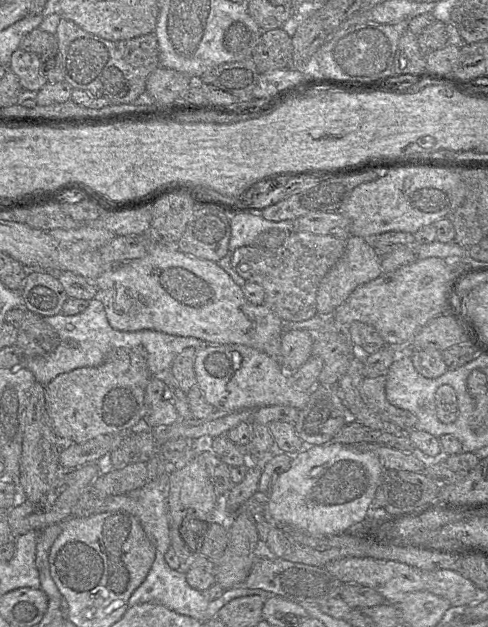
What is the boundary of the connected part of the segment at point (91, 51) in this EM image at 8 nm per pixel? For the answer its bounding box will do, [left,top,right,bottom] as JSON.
[55,18,159,104]

